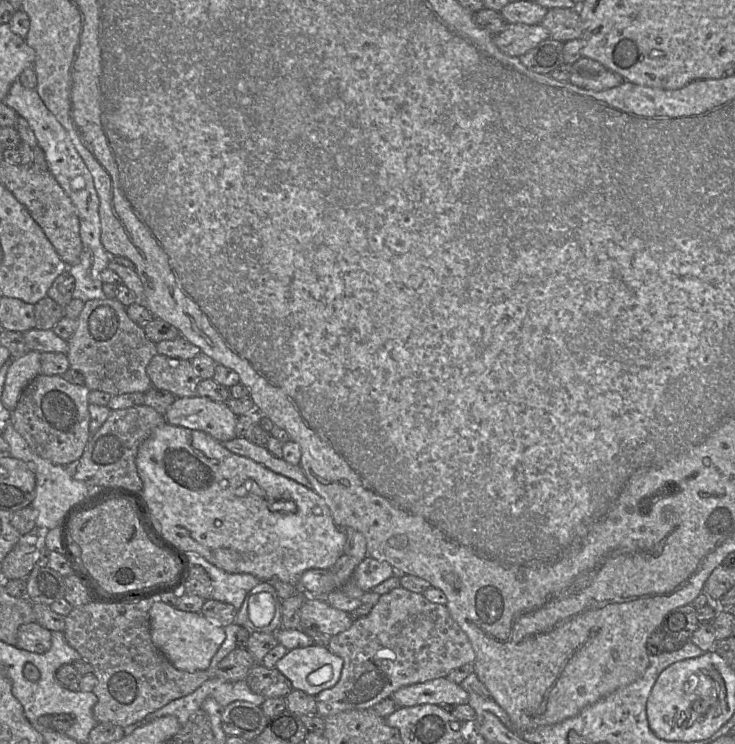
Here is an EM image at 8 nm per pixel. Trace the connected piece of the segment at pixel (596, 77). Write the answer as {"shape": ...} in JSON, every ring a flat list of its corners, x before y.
{"shape":[[581,57,572,65,570,83,585,90,603,91,622,84,624,79,599,62]]}

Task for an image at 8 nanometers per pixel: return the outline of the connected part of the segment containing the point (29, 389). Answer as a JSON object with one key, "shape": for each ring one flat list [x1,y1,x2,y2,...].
{"shape":[[39,374,22,392,10,423,37,455,57,465,68,465,80,459,90,438,89,392,85,385,71,384,60,375]]}

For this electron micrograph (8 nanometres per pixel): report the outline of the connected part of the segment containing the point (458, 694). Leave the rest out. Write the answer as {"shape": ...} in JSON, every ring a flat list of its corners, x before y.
{"shape":[[446,677,402,687,391,696,399,706,411,707,422,704,447,705,467,704,468,693]]}

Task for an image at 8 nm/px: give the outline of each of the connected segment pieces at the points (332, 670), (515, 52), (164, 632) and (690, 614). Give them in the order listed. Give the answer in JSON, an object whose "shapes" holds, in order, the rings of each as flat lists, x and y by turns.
{"shapes":[[[316,645,288,650,275,665,289,679,293,689,311,696,335,686,342,667,342,658,330,652,327,647]],[[508,24,503,32,494,36,494,43,504,54,520,57,548,38,548,30,540,24]],[[155,600,149,615,153,644,175,668,185,672,206,671,226,637,224,627,207,619,201,613,180,611,175,606,162,601]],[[691,604,670,611,661,624,662,630,667,635,681,642,690,641,692,634,699,626,697,610]]]}

